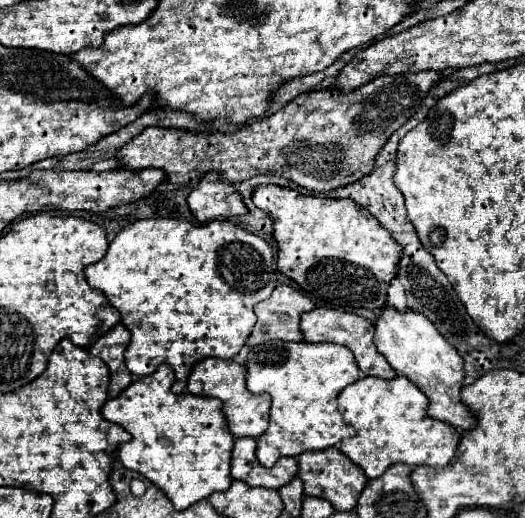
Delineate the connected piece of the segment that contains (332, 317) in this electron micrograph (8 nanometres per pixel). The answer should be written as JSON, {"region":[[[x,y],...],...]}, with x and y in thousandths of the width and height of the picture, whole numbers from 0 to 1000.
{"region":[[[600,595],[585,606],[577,606],[570,629],[573,629],[573,645],[577,645],[581,660],[634,660],[634,664],[661,668],[676,683],[676,695],[680,695],[680,703],[695,726],[718,726],[718,730],[733,730],[733,734],[745,734],[756,726],[752,714],[733,695],[733,687],[726,687],[714,676],[714,668],[710,668],[710,625],[703,618],[695,618],[680,606],[650,602],[650,598],[634,598],[634,595]]]}

